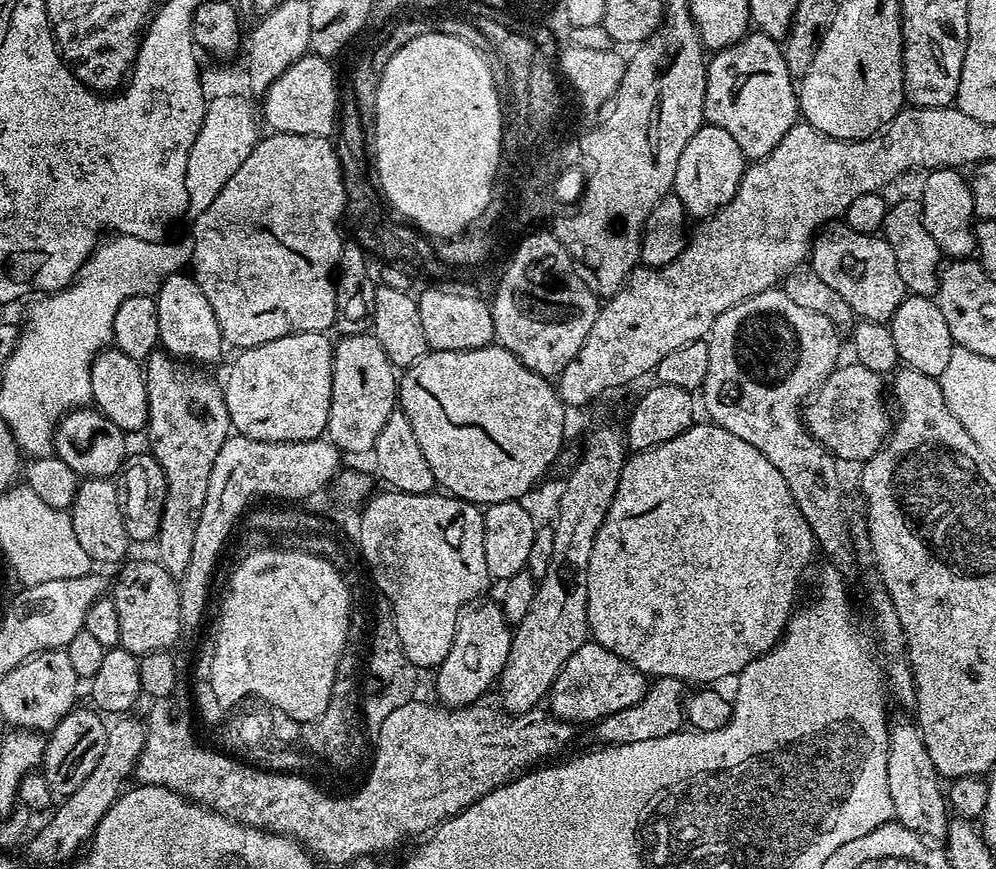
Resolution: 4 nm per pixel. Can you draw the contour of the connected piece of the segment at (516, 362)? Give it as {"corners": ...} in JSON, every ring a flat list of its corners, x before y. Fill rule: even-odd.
{"corners":[[495,342,488,344,485,348,475,348,474,350,442,350,441,352,429,350,418,362,403,369,398,380,398,408,399,411,406,414,406,418,410,418,410,427,414,430,414,438,418,438,418,446,422,446,422,454,426,454,426,462,430,462,430,470,434,470,437,485,445,493,457,496,459,500,469,500,477,506,510,502,511,500,523,501,524,495,543,478,544,471,555,460,556,455,560,452,560,447,564,444,566,405,561,400,553,381,529,370,518,358,514,358,514,354,510,354,510,350,500,347]]}

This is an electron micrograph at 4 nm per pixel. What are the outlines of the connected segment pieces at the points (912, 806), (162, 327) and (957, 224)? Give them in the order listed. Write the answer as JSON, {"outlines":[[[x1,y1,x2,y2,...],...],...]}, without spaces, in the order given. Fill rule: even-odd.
{"outlines":[[[900,720,889,727,886,776,895,823,906,826,911,832,919,832,925,838,947,837,950,805,942,791,941,777,936,775,934,762,930,762,930,754,915,723]],[[179,271,168,276,154,293,158,306,159,347,177,360,209,366,219,358,220,348,225,347,224,336,220,333,218,318,214,318,214,309,206,294,202,294,202,286,198,286,195,275,184,275,183,271]],[[934,168,924,180,924,197,919,197,920,215,924,217,926,230,938,242,941,253,948,258,968,258,977,251,971,183,955,168]]]}

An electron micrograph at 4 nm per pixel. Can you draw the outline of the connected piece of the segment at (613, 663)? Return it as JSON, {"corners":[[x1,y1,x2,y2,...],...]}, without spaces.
{"corners":[[589,642,578,646,578,650,574,650,566,658,548,691,546,708,559,720,575,722,577,725,584,724,587,720,595,722,626,706,634,706,634,702,638,702,646,694,649,683,649,677,633,664,606,650,606,646]]}

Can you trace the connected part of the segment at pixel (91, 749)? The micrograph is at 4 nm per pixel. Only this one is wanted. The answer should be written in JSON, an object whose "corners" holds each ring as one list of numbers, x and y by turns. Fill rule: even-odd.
{"corners":[[77,706,68,712,66,718,52,729,44,746,42,775,46,778,48,789,60,798,74,794,74,790,90,778,90,770,94,770,94,766,98,766,98,758,102,758,102,746,106,746,108,724,100,721,99,711,88,708]]}

